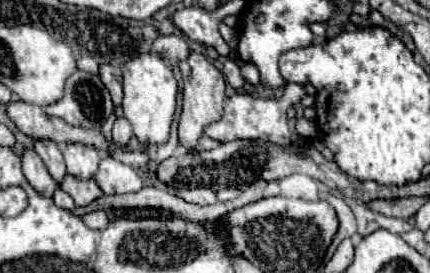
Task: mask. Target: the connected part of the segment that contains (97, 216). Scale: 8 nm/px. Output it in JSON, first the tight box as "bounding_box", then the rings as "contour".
{"bounding_box":[82,208,108,228],"contour":[[[96,208],[96,210],[88,212],[88,214],[84,214],[82,216],[82,222],[88,228],[104,228],[108,224],[108,216],[106,216],[106,212],[102,208]]]}

